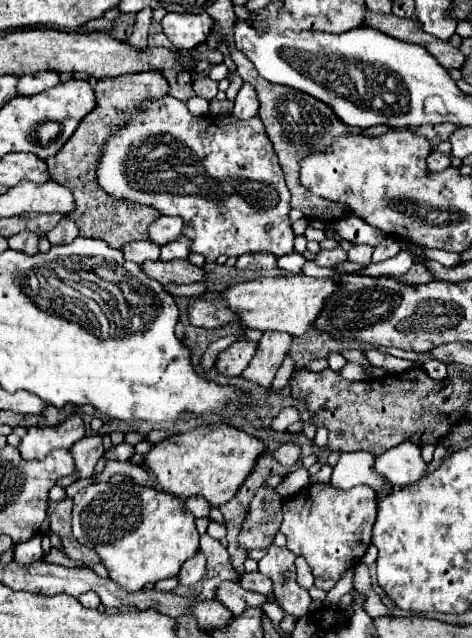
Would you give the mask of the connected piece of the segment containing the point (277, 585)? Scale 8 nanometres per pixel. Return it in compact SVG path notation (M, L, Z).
M271 545L267 549L267 555L259 561L259 571L271 577L273 597L287 613L295 617L309 613L311 597L307 589L299 587L295 581L295 555L287 547Z

